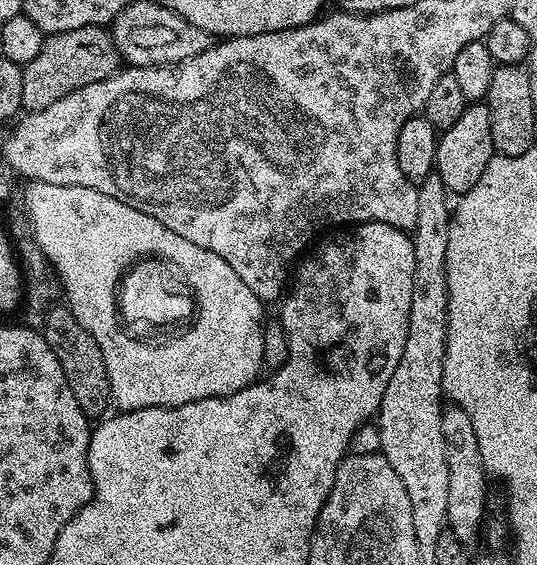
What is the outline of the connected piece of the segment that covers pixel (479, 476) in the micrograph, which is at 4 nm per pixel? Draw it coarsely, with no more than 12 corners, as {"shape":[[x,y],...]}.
{"shape":[[454,404],[441,416],[449,464],[446,525],[481,538],[489,475],[477,432]]}

